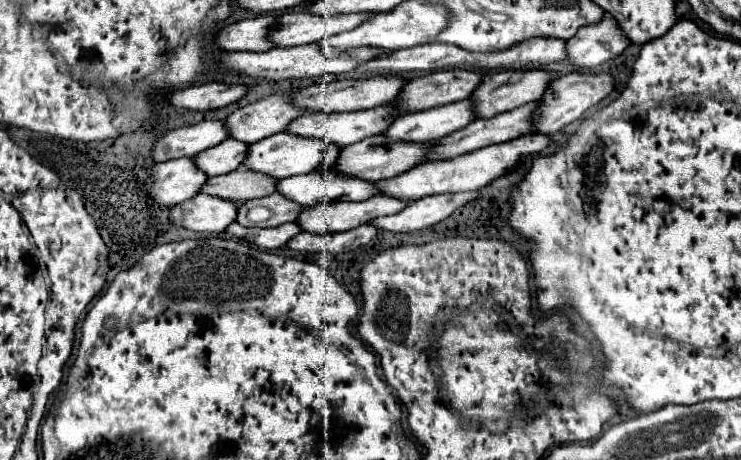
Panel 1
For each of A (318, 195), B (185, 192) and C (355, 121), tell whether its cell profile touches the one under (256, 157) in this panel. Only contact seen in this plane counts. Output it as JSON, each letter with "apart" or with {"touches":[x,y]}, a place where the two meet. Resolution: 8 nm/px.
{"A":{"touches":[294,175]},"B":"apart","C":{"touches":[312,139]}}

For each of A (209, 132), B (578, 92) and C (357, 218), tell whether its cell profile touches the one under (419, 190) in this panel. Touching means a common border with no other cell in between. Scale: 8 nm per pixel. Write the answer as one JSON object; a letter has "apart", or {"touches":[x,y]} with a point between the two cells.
{"A":"apart","B":{"touches":[540,135]},"C":{"touches":[392,198]}}

